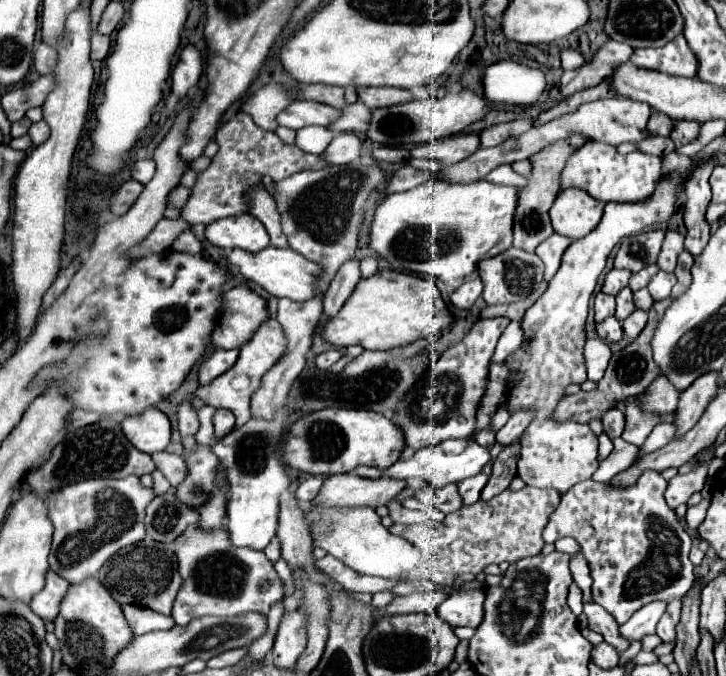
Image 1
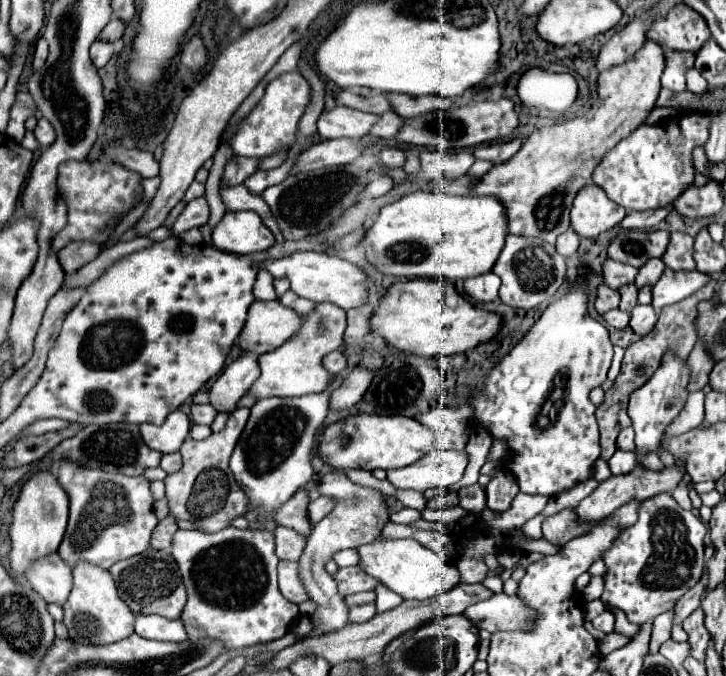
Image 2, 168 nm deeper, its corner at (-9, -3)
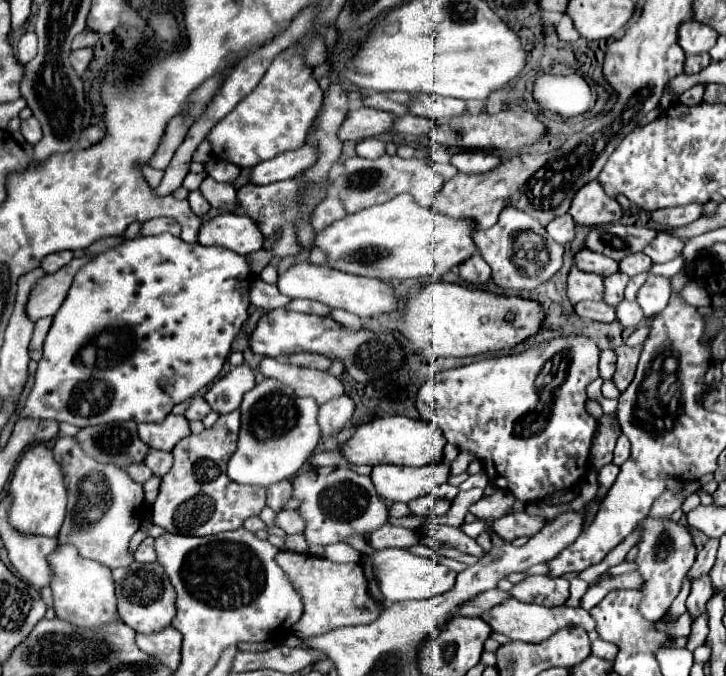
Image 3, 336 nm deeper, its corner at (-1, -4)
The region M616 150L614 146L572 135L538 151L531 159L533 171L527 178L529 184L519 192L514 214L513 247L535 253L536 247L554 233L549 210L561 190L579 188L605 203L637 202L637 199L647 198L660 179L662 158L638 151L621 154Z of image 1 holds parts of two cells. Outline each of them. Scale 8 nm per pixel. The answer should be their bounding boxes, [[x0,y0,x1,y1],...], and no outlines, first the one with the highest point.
[[513,135,587,253],[559,141,662,202]]

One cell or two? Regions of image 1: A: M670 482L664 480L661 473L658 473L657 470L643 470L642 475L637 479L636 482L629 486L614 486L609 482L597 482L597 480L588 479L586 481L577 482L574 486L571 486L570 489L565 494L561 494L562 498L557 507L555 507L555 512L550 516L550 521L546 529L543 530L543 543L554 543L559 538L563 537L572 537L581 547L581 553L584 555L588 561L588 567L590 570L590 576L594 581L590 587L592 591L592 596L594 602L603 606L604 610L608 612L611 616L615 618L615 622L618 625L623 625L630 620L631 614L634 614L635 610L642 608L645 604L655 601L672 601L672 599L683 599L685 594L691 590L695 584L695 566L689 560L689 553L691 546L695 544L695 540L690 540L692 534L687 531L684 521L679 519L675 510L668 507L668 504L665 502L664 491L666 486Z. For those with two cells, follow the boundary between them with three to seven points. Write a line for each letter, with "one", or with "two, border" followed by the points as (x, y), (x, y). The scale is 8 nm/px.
A: one

